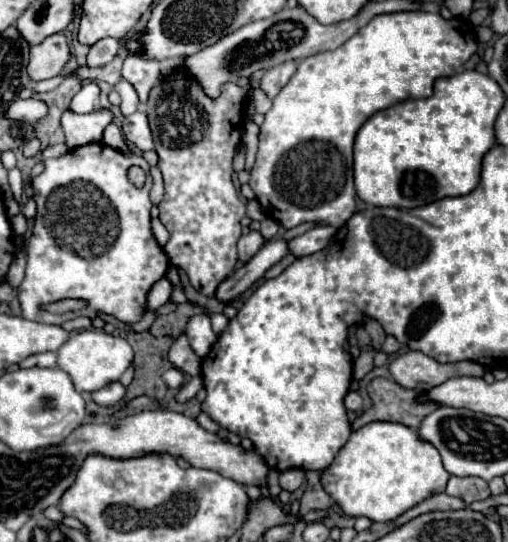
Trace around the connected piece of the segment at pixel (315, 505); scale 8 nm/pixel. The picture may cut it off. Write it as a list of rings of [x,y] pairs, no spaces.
[[[309,471],[307,473],[307,489],[301,497],[301,509],[299,513],[305,515],[311,509],[329,509],[331,507],[331,497],[321,485],[321,475],[323,471]]]

